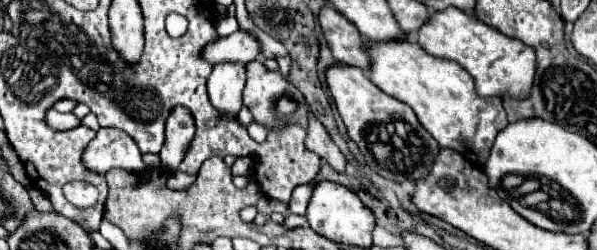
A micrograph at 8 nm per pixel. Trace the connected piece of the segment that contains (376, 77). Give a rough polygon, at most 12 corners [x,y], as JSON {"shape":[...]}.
{"shape":[[371,43],[369,77],[485,171],[499,97],[419,43]]}

